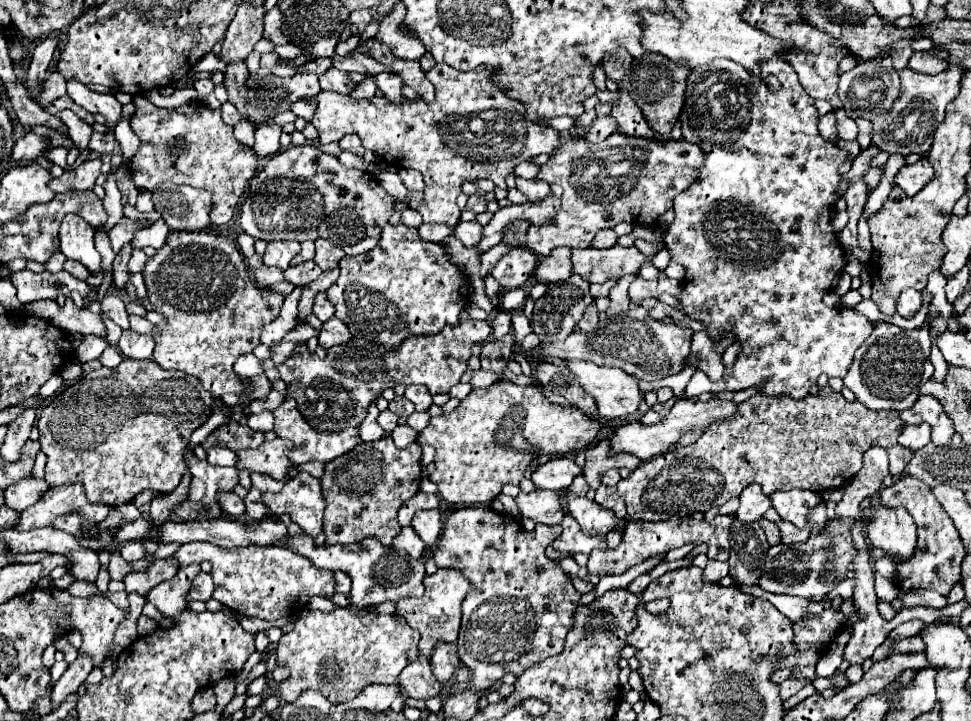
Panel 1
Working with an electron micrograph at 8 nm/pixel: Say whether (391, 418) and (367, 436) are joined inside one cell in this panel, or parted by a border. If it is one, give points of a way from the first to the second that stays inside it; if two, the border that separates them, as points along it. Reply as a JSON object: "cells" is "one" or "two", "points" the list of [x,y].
{"cells":"two","points":[[381,411],[381,414],[378,416],[377,423],[385,430],[386,434]]}

